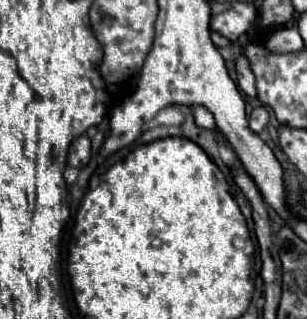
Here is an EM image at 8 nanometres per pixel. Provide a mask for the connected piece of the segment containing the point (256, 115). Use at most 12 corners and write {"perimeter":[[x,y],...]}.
{"perimeter":[[256,107],[248,119],[254,133],[268,125],[266,107]]}

